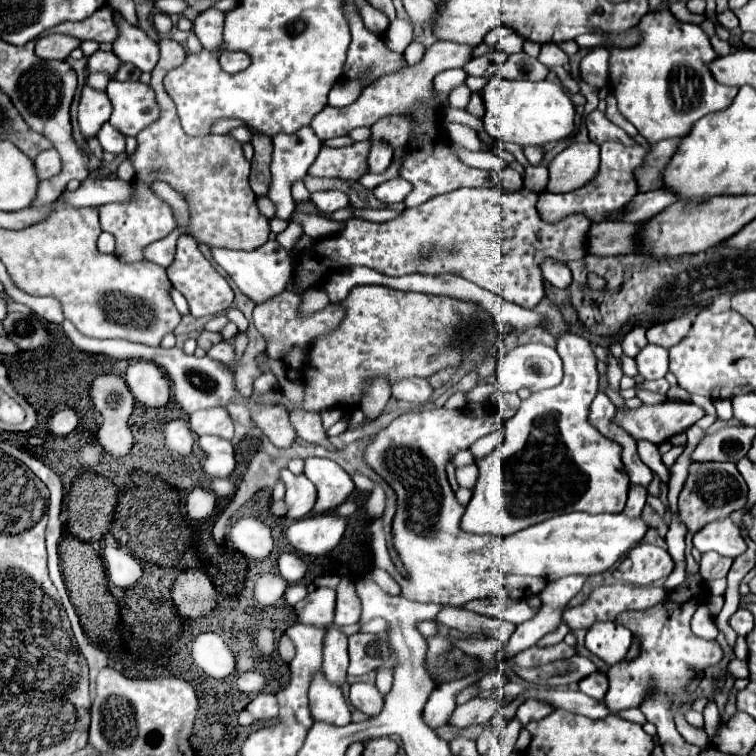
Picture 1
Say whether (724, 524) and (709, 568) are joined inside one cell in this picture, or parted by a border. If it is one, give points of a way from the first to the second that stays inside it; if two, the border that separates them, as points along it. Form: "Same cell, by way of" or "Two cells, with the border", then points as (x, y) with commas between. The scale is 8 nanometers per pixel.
Two cells, with the border (702, 554), (707, 552), (716, 552), (720, 555), (724, 555), (724, 557), (730, 557), (730, 559), (733, 560)

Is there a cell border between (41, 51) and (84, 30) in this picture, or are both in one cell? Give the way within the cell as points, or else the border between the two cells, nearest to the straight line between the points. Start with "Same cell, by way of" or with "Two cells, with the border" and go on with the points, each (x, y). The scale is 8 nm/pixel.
Two cells, with the border (48, 33), (64, 34), (69, 35), (70, 37), (77, 37), (81, 42)

